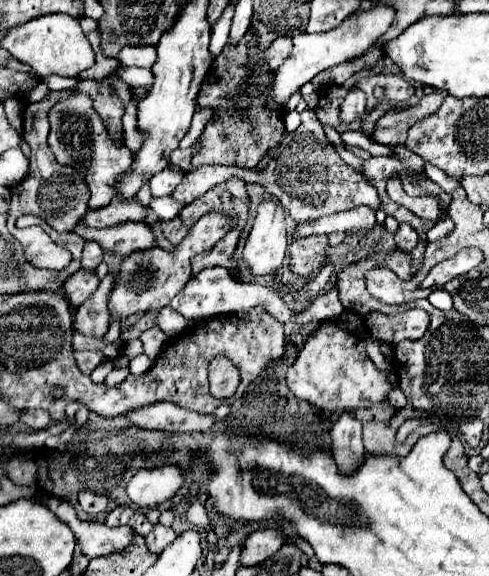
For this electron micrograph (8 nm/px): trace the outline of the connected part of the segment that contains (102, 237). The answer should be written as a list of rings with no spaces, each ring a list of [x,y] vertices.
[[[79,221],[73,231],[81,235],[85,241],[97,241],[105,251],[117,257],[129,257],[135,251],[151,249],[157,245],[153,227],[147,223],[125,223],[109,229],[93,229]]]

